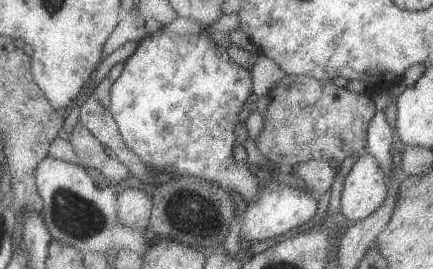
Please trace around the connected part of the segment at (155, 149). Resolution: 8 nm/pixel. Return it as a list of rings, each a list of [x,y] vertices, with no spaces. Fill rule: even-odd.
[[[165,28],[148,34],[138,42],[135,54],[124,65],[110,94],[110,111],[125,144],[146,165],[163,171],[167,177],[187,175],[215,183],[239,194],[250,205],[260,198],[262,186],[258,173],[247,164],[238,163],[233,155],[235,128],[247,98],[251,96],[251,71],[235,63],[227,49],[216,44],[204,30],[199,34],[179,34]]]

